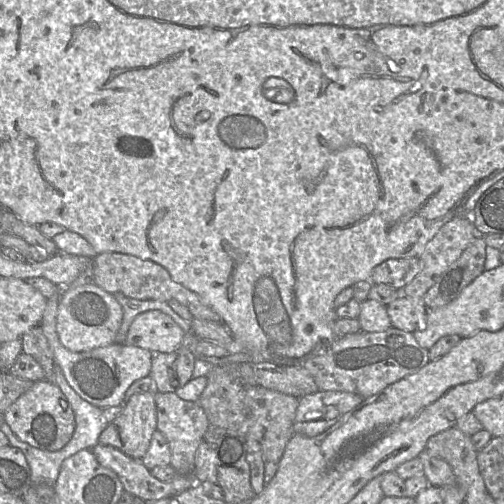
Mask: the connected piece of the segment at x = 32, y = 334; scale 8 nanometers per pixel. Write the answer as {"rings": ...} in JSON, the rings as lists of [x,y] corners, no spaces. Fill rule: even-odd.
{"rings":[[[41,324],[32,327],[21,337],[22,352],[32,356],[43,368],[45,380],[52,380],[54,376],[53,353],[44,335]]]}

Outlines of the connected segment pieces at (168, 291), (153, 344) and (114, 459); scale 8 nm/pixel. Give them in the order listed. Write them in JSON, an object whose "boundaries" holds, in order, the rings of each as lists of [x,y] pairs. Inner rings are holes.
{"boundaries":[[[[104,252],[93,259],[93,283],[105,291],[123,293],[138,300],[177,300],[186,306],[194,318],[217,322],[217,313],[205,305],[194,292],[175,282],[168,271],[160,264],[134,255],[119,252]]],[[[160,310],[140,313],[131,323],[125,343],[153,354],[171,353],[183,343],[185,331]]],[[[97,443],[91,450],[102,466],[117,474],[125,492],[146,503],[181,493],[175,491],[171,481],[162,482],[152,476],[141,460],[133,459],[112,446]]]]}

